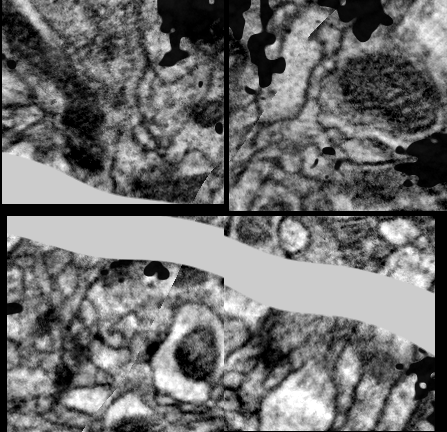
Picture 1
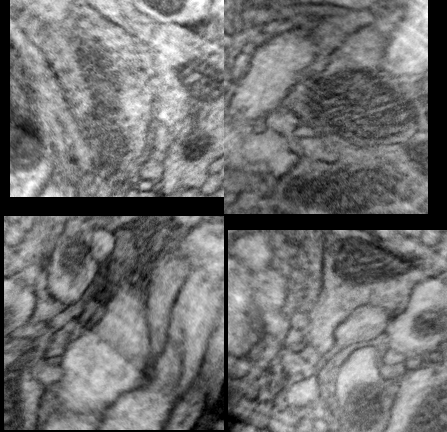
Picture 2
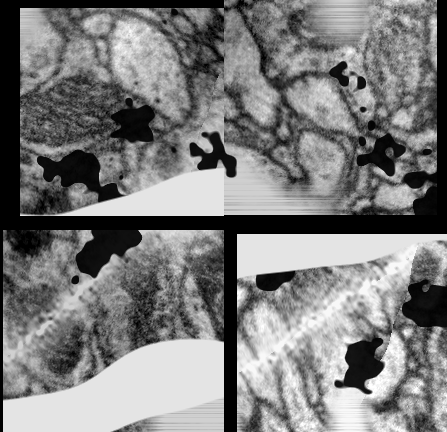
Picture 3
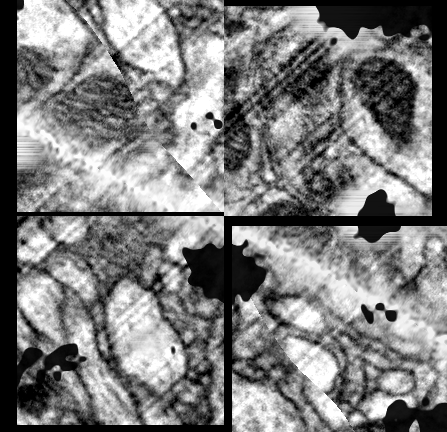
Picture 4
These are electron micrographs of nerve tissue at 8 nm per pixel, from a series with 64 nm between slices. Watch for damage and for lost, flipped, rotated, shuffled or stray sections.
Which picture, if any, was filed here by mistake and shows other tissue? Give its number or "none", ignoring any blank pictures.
none

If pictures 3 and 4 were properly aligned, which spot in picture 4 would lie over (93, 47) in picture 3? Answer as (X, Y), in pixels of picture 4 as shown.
(89, 13)

